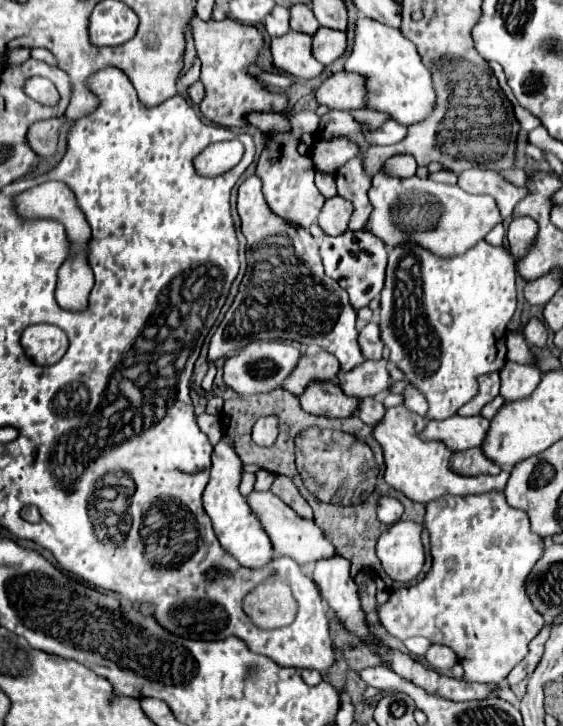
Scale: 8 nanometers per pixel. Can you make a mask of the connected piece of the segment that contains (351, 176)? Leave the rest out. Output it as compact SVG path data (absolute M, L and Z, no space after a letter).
M361 158L349 160L345 166L341 166L335 178L337 178L337 194L353 204L349 228L361 230L371 214L371 204L367 200L367 188L371 186L371 178L363 172Z

